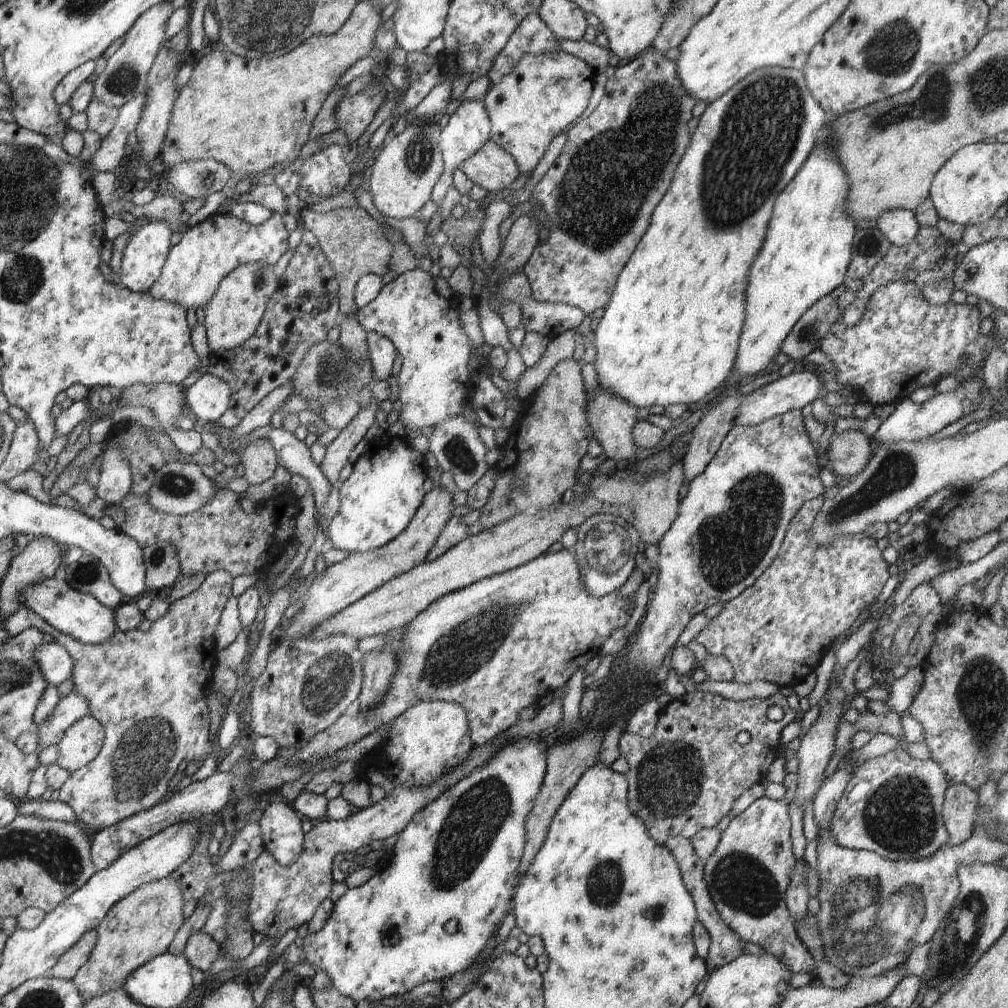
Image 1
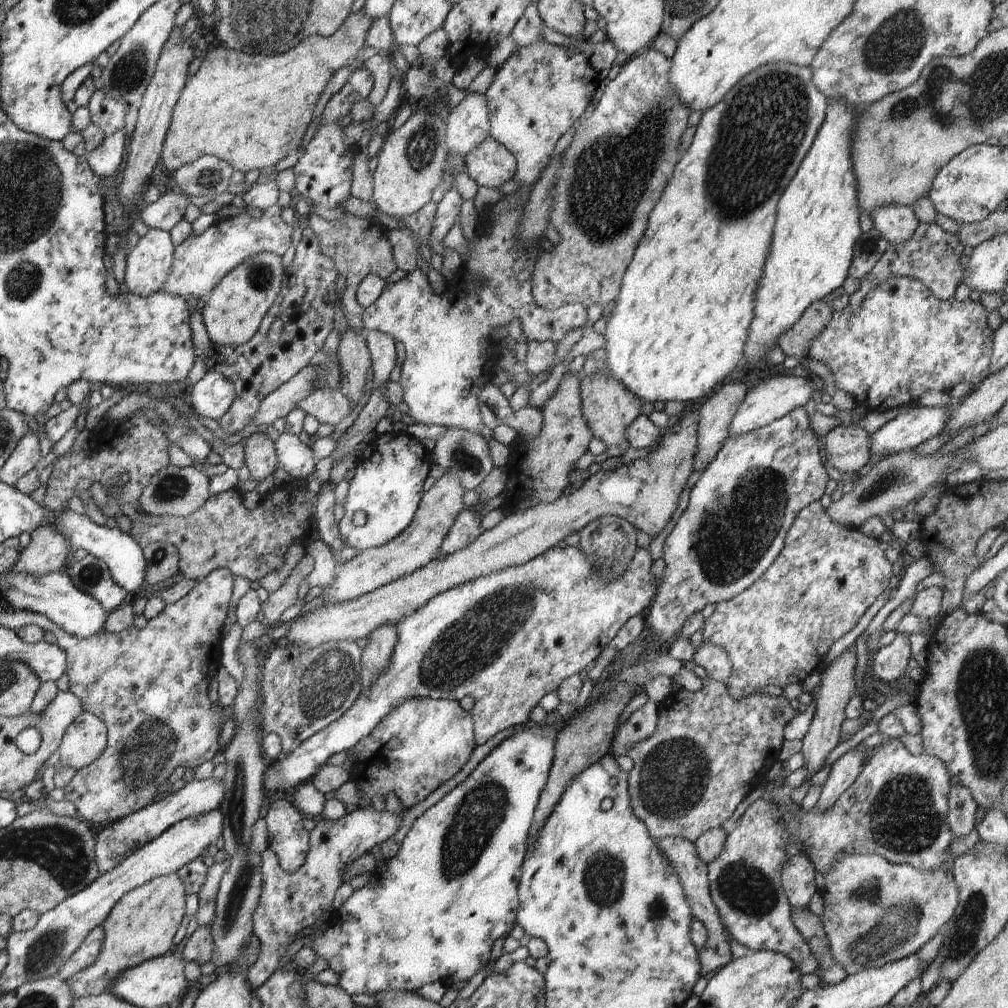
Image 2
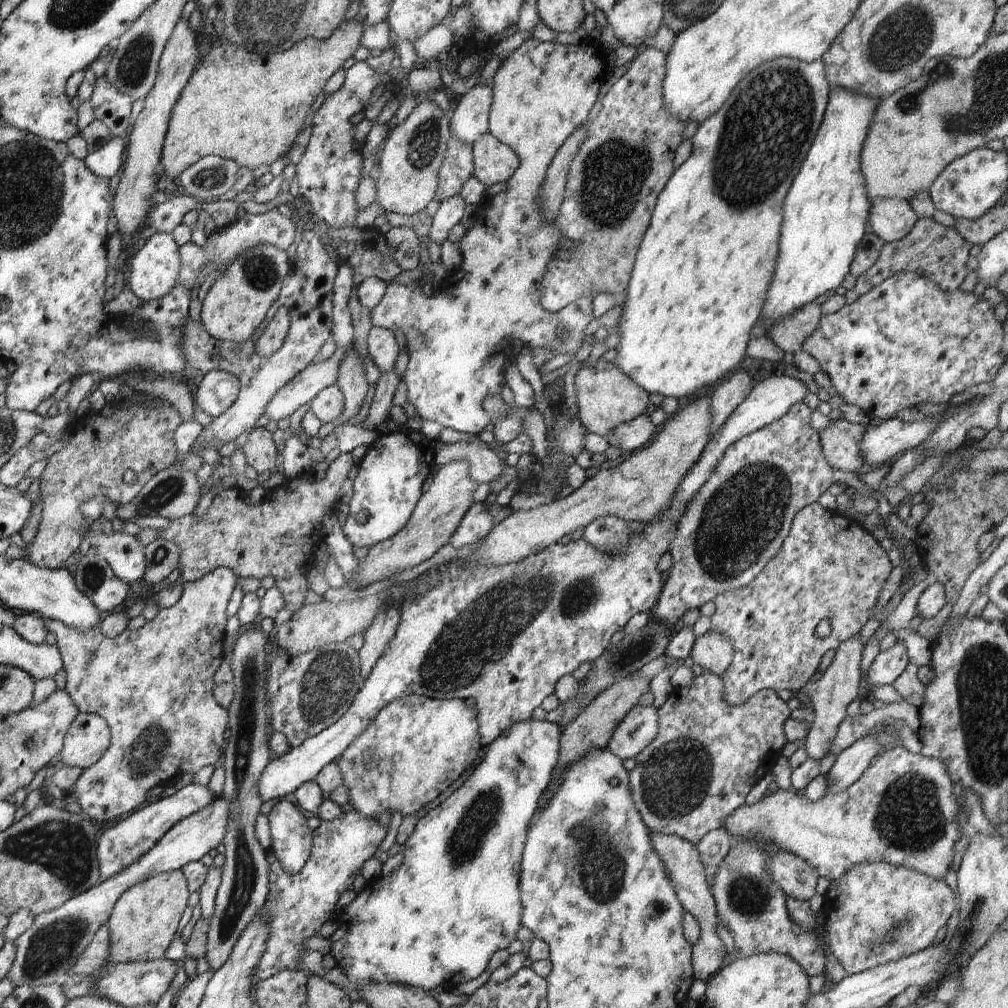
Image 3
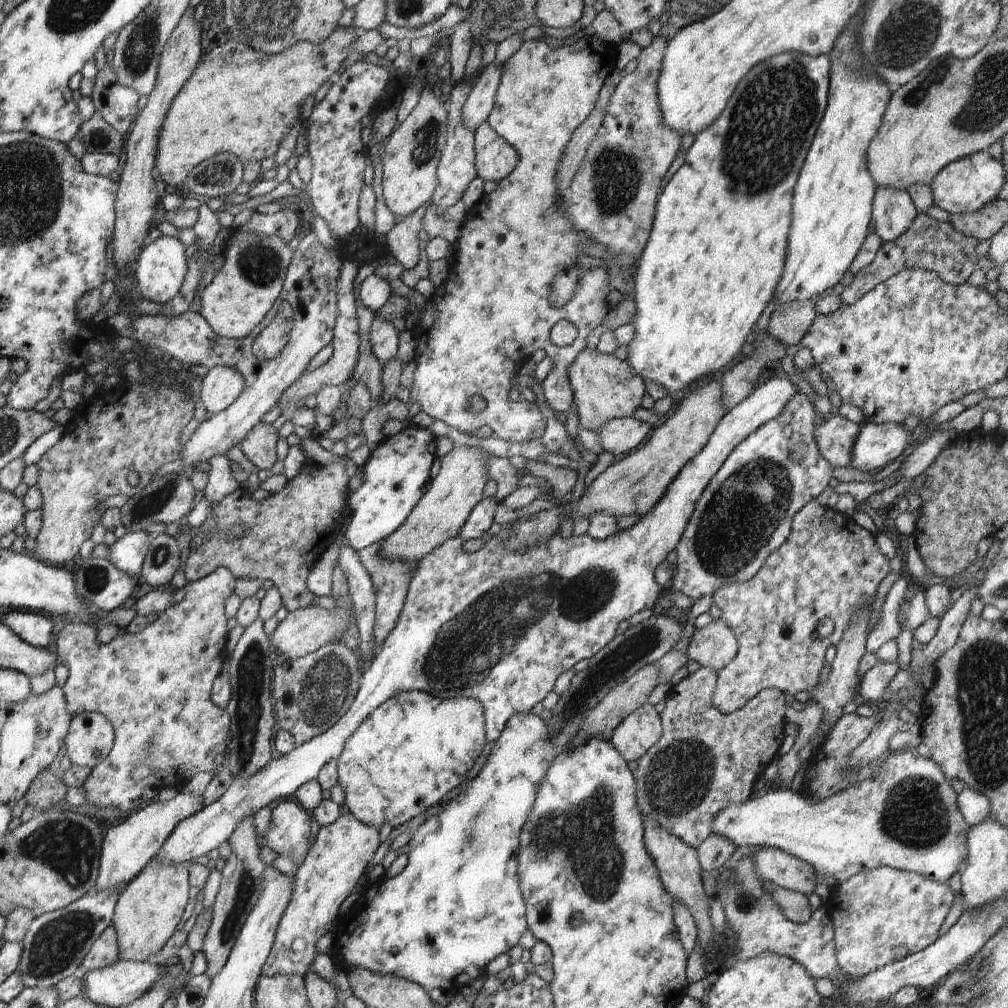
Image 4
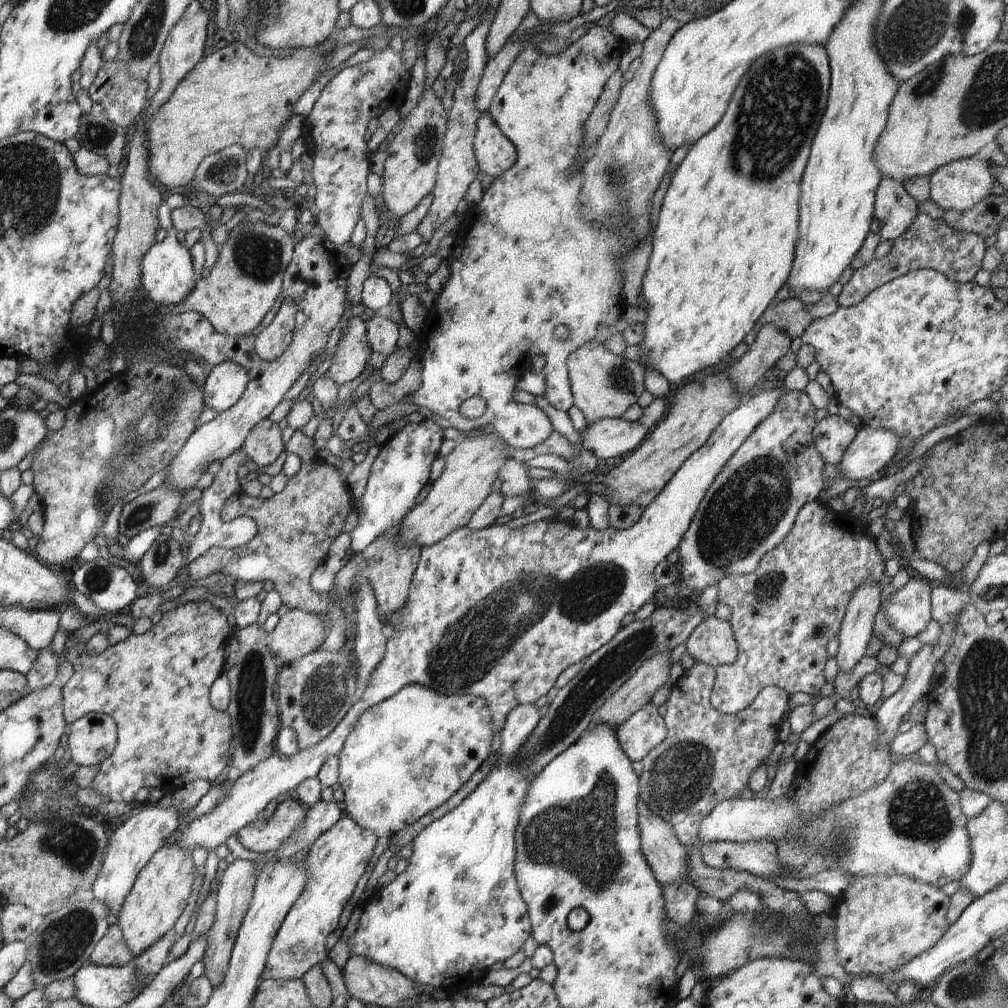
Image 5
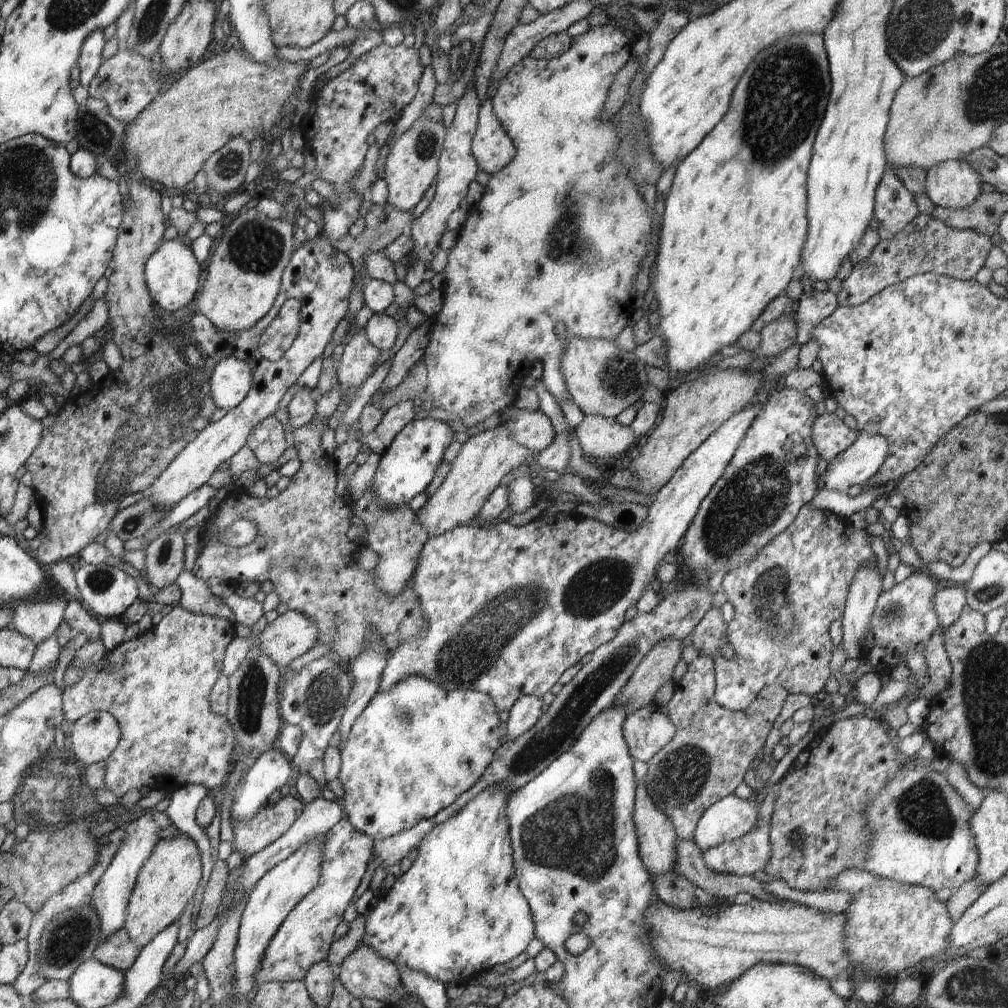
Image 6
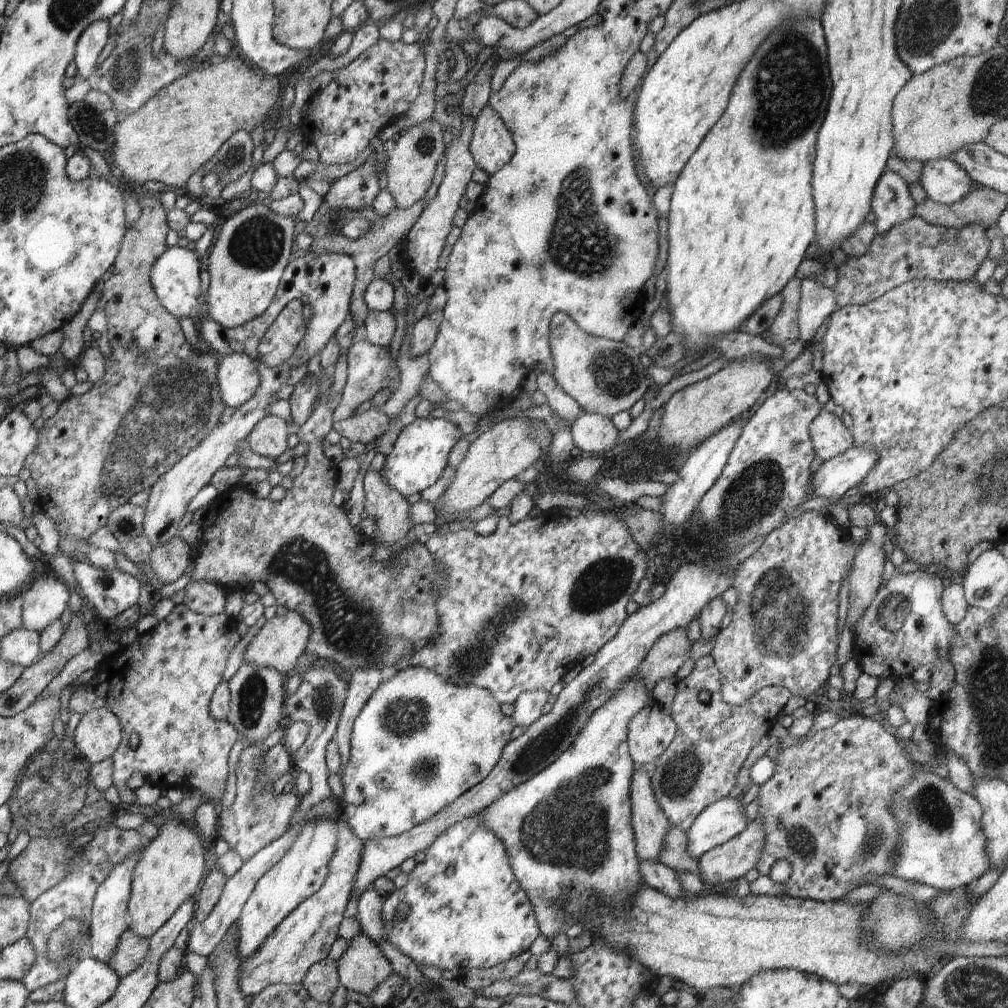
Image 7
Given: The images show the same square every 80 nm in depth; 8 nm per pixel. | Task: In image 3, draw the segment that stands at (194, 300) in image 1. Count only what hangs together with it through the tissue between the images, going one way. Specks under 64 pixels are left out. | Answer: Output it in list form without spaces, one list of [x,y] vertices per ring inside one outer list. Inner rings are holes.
[[[276,208],[269,209],[259,215],[246,213],[242,219],[234,221],[224,230],[216,230],[215,233],[207,238],[207,242],[203,247],[198,247],[196,244],[189,242],[179,248],[181,269],[177,284],[184,285],[190,291],[202,268],[204,268],[203,274],[206,274],[206,276],[218,266],[225,266],[224,270],[226,270],[227,266],[244,251],[252,249],[253,246],[259,244],[277,246],[280,250],[286,251],[290,248],[290,244],[294,242],[294,236],[296,236],[294,221],[280,214]]]

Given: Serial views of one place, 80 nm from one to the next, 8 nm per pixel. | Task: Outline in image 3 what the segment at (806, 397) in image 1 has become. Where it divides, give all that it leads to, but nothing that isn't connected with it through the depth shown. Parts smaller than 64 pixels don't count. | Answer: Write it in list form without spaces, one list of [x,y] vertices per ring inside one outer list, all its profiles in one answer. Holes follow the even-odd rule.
[[[772,375],[753,386],[753,389],[746,397],[746,400],[741,402],[736,407],[736,410],[734,410],[734,412],[732,412],[732,414],[730,414],[730,416],[722,423],[722,426],[708,441],[708,444],[702,451],[699,459],[690,467],[690,470],[678,483],[677,489],[674,491],[674,496],[670,499],[669,505],[666,505],[666,508],[662,509],[661,513],[652,522],[647,522],[644,525],[643,533],[631,532],[629,541],[627,542],[627,547],[622,549],[621,553],[605,553],[604,551],[597,549],[595,546],[592,546],[584,537],[582,537],[576,541],[571,540],[568,544],[562,544],[560,542],[552,543],[544,550],[539,550],[536,554],[531,554],[530,556],[523,558],[520,562],[506,563],[498,566],[486,566],[482,563],[474,563],[471,566],[470,563],[459,563],[458,560],[452,559],[439,564],[436,569],[424,573],[425,583],[423,584],[423,582],[420,581],[417,584],[417,589],[415,590],[416,593],[410,595],[406,602],[402,604],[401,619],[398,623],[394,638],[390,639],[388,646],[386,646],[383,650],[382,656],[372,667],[371,673],[365,678],[362,688],[358,691],[354,702],[350,705],[346,714],[343,714],[340,720],[337,720],[334,724],[331,724],[322,732],[307,738],[300,746],[293,749],[291,748],[281,757],[272,756],[272,759],[266,765],[266,768],[262,771],[261,777],[259,778],[258,794],[262,802],[284,799],[285,796],[292,794],[295,790],[298,790],[298,788],[300,788],[300,786],[304,783],[313,781],[314,778],[316,778],[316,775],[328,763],[331,763],[341,756],[341,754],[346,750],[346,747],[350,746],[350,743],[354,740],[354,738],[356,738],[368,726],[368,724],[372,722],[375,714],[379,710],[382,710],[383,706],[389,705],[390,702],[395,701],[397,698],[402,698],[403,696],[422,695],[433,699],[454,698],[474,702],[477,708],[477,721],[479,722],[478,732],[481,738],[482,746],[487,746],[494,739],[497,739],[498,736],[500,736],[511,724],[531,719],[534,708],[540,706],[540,704],[542,704],[542,700],[546,698],[546,696],[550,696],[550,694],[553,693],[553,687],[556,682],[562,678],[562,676],[572,674],[572,672],[576,670],[580,664],[584,664],[584,662],[592,662],[595,658],[598,658],[607,649],[607,646],[610,644],[610,638],[616,634],[616,631],[624,628],[624,626],[626,626],[626,622],[628,622],[634,614],[638,614],[638,612],[651,614],[653,608],[658,602],[664,583],[664,581],[661,580],[659,570],[656,569],[660,556],[669,551],[670,543],[673,541],[675,532],[677,531],[677,524],[680,516],[685,513],[685,509],[692,498],[694,498],[694,495],[712,476],[712,473],[716,470],[718,463],[724,456],[726,449],[728,449],[730,445],[733,445],[737,440],[740,440],[740,438],[745,437],[747,434],[753,433],[755,430],[760,430],[763,426],[768,426],[771,422],[778,420],[778,418],[780,418],[787,410],[790,410],[790,407],[795,402],[802,401],[807,392],[808,388],[802,381],[787,375]]]

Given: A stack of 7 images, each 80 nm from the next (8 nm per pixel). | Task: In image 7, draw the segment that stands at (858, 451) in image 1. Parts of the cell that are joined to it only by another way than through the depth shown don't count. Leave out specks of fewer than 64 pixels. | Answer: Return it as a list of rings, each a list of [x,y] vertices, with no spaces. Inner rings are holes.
[[[822,409],[810,424],[809,436],[816,456],[823,461],[843,454],[854,445],[849,428],[841,422],[841,418],[826,409]]]

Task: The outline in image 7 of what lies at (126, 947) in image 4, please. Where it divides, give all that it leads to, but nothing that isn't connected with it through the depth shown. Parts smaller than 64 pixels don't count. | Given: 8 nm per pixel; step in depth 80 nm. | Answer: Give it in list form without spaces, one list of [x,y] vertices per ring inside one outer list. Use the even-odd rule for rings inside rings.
[[[165,814],[166,822],[159,828],[158,836],[146,843],[140,854],[138,866],[132,874],[132,888],[128,904],[129,929],[140,938],[150,939],[174,914],[176,910],[196,896],[205,879],[204,850],[198,836],[182,822]]]

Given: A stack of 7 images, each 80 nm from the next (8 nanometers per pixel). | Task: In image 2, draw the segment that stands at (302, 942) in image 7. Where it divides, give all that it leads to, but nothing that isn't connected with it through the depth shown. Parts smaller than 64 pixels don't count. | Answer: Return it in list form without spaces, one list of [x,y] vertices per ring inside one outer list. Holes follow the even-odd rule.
[[[402,806],[402,813],[396,816],[389,811],[376,812],[373,808],[357,809],[342,818],[336,820],[320,820],[315,828],[309,832],[309,849],[306,860],[298,870],[293,873],[286,872],[279,863],[276,854],[268,848],[261,852],[261,879],[263,882],[262,892],[253,914],[253,934],[259,938],[259,955],[255,963],[246,969],[246,980],[251,987],[258,988],[263,985],[279,968],[282,956],[286,954],[288,946],[292,944],[295,937],[306,927],[315,927],[324,910],[332,906],[336,890],[344,884],[344,869],[350,866],[360,856],[364,856],[371,848],[380,845],[388,838],[393,837],[399,829],[405,810]]]

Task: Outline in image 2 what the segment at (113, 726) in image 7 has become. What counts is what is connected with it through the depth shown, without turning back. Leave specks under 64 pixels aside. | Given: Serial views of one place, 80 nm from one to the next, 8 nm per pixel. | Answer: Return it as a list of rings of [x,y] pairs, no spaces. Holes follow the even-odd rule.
[[[84,711],[62,737],[59,764],[80,770],[92,764],[106,747],[106,725],[95,714]]]

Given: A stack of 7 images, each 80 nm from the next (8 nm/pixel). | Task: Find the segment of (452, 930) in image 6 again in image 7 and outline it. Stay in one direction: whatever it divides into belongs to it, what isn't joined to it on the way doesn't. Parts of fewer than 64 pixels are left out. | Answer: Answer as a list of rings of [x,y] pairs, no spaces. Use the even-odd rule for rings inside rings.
[[[484,810],[478,812],[478,814],[472,814],[472,816],[468,816],[468,818],[464,818],[462,822],[458,822],[458,824],[450,826],[446,832],[442,832],[442,834],[440,834],[440,836],[423,851],[425,856],[424,860],[419,864],[416,864],[416,868],[406,876],[406,878],[408,878],[406,886],[397,888],[390,896],[386,896],[386,899],[382,902],[382,922],[384,922],[386,940],[388,940],[392,946],[396,946],[402,954],[408,956],[416,966],[420,963],[435,966],[441,969],[442,972],[449,970],[456,974],[456,978],[462,976],[464,972],[468,972],[468,970],[473,970],[474,968],[488,969],[497,966],[502,962],[519,958],[523,952],[530,949],[532,942],[539,936],[539,928],[534,916],[532,904],[530,904],[528,896],[526,896],[524,890],[522,890],[512,871],[510,858],[508,858],[508,852],[506,852],[506,846],[504,846],[504,842],[502,842],[496,834],[492,834],[492,830],[488,830],[486,826],[482,826],[482,812],[484,812]],[[450,864],[453,865],[454,870],[452,874],[448,875],[448,866]],[[401,902],[409,907],[409,912],[405,919],[396,918],[397,907]]]

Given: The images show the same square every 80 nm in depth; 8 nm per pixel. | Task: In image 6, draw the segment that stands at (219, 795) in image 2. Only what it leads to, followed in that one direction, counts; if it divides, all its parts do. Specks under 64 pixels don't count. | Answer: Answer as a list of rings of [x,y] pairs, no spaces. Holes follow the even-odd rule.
[[[151,810],[146,812],[140,818],[137,818],[129,824],[124,824],[121,829],[124,830],[124,842],[118,848],[118,852],[114,854],[114,858],[110,860],[108,868],[104,870],[102,878],[95,884],[92,894],[92,906],[94,912],[98,914],[98,921],[100,922],[100,936],[101,940],[106,940],[110,934],[114,934],[116,930],[124,928],[126,921],[126,908],[128,907],[128,900],[132,895],[138,872],[142,870],[144,862],[148,861],[154,846],[160,842],[160,832],[172,825],[170,818],[165,812],[157,812]]]

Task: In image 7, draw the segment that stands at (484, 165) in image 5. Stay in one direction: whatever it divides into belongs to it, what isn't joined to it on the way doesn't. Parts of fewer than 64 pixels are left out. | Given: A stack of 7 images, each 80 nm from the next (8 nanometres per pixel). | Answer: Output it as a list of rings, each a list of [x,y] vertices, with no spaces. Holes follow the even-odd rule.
[[[486,104],[475,119],[469,150],[477,168],[490,175],[501,170],[514,157],[512,134],[490,104]]]

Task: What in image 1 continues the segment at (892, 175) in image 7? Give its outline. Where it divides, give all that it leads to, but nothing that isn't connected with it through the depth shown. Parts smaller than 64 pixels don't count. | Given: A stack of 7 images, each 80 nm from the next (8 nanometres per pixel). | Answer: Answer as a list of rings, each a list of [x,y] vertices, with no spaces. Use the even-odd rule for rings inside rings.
[[[906,209],[887,210],[876,221],[886,240],[897,247],[909,245],[920,227],[913,211]]]

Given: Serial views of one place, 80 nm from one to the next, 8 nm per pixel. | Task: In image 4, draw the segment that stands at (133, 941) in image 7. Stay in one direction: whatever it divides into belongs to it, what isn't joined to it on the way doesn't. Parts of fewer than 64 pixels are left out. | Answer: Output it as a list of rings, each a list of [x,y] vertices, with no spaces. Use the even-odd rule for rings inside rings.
[[[111,925],[104,930],[98,941],[94,942],[90,953],[84,958],[82,965],[78,968],[78,972],[74,976],[80,978],[87,971],[102,969],[114,965],[119,961],[117,933]]]

